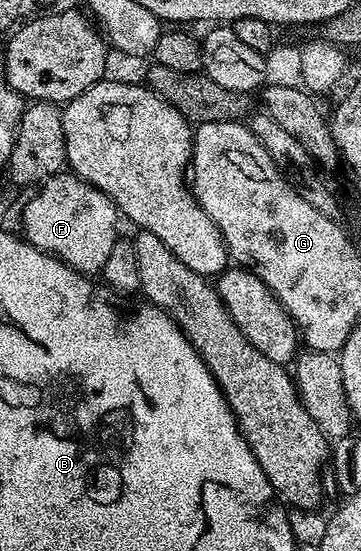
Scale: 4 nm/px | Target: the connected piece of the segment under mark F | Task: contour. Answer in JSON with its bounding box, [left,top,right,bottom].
[23,173,118,277]

